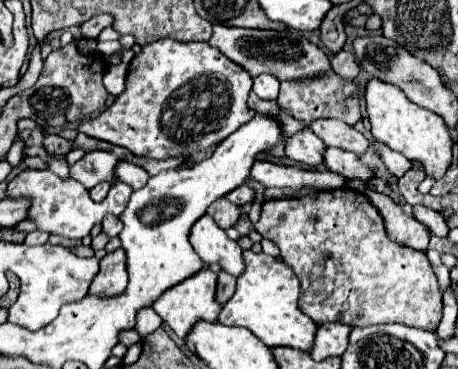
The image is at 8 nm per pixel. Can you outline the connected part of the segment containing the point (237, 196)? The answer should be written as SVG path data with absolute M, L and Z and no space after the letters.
M240 185L240 189L236 189L236 191L232 189L230 193L226 193L226 199L232 201L234 205L244 205L244 203L252 201L252 197L254 197L254 193L252 193L252 189L246 187L246 185Z

